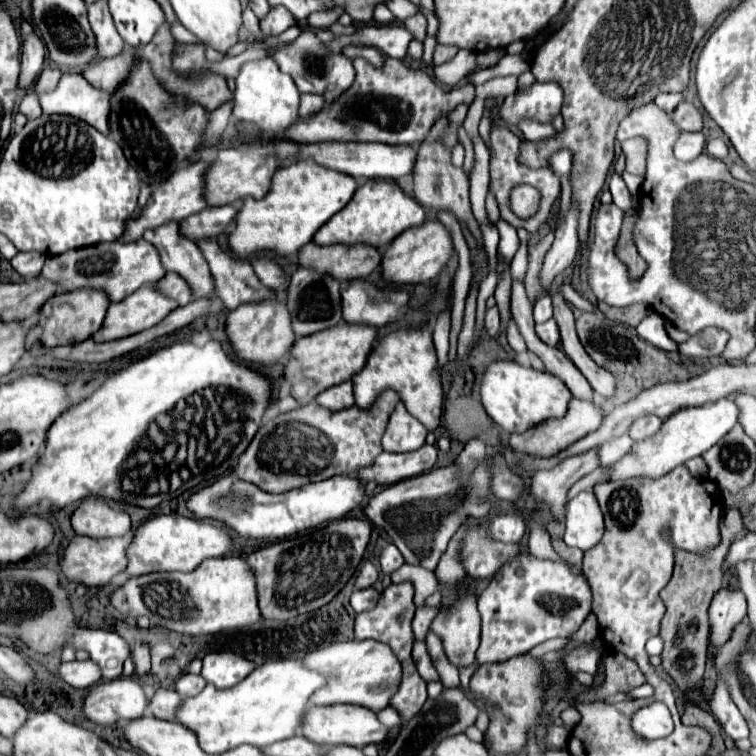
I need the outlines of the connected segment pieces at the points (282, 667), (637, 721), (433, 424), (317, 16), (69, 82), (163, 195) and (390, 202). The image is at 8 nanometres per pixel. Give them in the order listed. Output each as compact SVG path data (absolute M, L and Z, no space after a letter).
M299 660L267 662L259 668L255 668L243 682L239 682L233 688L219 690L219 688L207 684L197 696L185 698L181 702L181 706L175 712L175 720L179 720L179 724L183 724L195 732L195 736L199 738L201 750L207 754L221 754L221 752L231 750L241 744L265 748L265 746L271 746L279 740L285 740L285 738L291 738L297 734L297 730L301 726L303 712L309 708L309 696L315 690L319 690L321 686L325 686L325 678L319 672L305 668Z
M651 702L633 716L633 730L645 740L663 738L673 732L673 720L665 704Z
M423 324L421 328L407 328L385 334L371 348L371 354L367 356L363 370L359 370L359 374L355 374L351 382L353 382L355 404L359 408L369 408L381 390L393 388L401 394L407 412L413 414L423 426L427 426L429 432L433 432L441 422L443 382L429 324Z
M336 6L335 9L332 9L327 12L312 13L307 18L308 26L315 28L328 27L331 24L335 23L344 13L344 8L341 8L340 6Z
M63 74L57 88L39 96L45 114L67 114L85 120L101 134L107 130L107 114L111 112L111 94L93 88L81 74Z
M197 162L191 166L185 166L183 170L171 174L171 178L167 178L163 184L159 184L155 188L155 194L149 196L147 204L141 208L141 212L137 216L127 218L125 222L125 234L123 234L123 242L133 242L139 240L143 236L145 230L167 224L167 222L181 222L185 218L189 218L195 212L201 212L207 202L205 202L205 188L203 188L203 172L207 170L205 162Z
M367 180L363 182L351 202L335 214L327 224L323 224L317 232L313 242L315 244L355 244L365 242L367 246L375 246L383 250L393 238L397 238L401 232L413 226L421 226L425 222L425 212L421 204L417 204L413 198L401 192L401 188L391 180Z

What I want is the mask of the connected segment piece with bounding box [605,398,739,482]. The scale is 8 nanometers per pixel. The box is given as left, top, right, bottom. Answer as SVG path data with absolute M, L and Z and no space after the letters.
M721 398L713 404L695 406L695 408L681 408L671 414L659 434L647 438L645 442L635 442L631 452L625 454L619 462L605 468L605 480L627 480L627 478L661 478L669 474L675 466L685 464L687 460L701 456L705 450L715 446L739 420L739 408L733 398Z

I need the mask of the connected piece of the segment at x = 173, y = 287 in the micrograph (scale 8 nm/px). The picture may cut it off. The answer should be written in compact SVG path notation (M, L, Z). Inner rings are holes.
M167 272L163 276L163 280L159 280L155 284L155 288L163 290L163 294L167 294L167 298L175 298L175 302L179 302L179 306L187 306L191 302L189 284L175 272Z

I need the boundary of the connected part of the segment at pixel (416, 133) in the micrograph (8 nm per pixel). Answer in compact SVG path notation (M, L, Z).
M355 58L355 82L341 94L339 100L325 106L319 114L311 118L301 118L283 136L297 142L383 142L383 144L407 144L419 146L423 138L431 132L435 118L455 110L459 104L471 104L475 98L475 86L463 84L457 88L437 86L435 80L423 72L407 68L401 60L385 58L383 68L371 66L365 58Z

